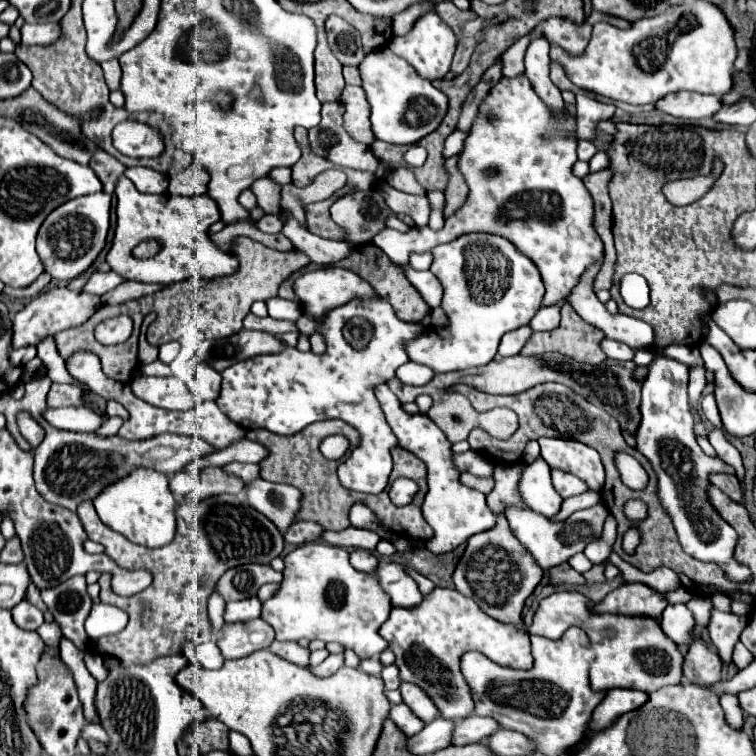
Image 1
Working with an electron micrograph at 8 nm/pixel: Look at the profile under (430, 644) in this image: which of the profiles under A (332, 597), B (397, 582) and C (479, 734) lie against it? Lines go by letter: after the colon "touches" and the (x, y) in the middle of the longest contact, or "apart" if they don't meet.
A: touches (380, 628)
B: touches (409, 606)
C: touches (465, 717)

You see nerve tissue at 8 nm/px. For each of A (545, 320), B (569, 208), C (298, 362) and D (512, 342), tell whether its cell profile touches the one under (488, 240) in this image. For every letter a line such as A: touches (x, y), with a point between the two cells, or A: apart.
A: touches (533, 315)
B: touches (513, 244)
C: touches (412, 340)
D: touches (508, 332)

